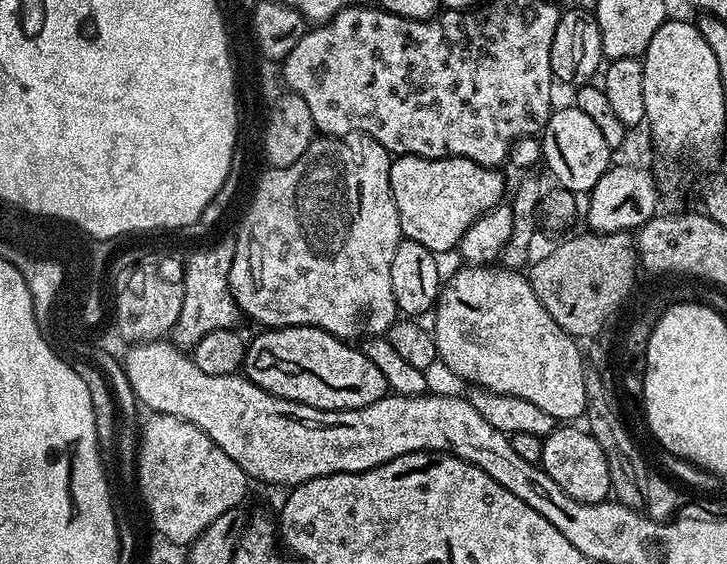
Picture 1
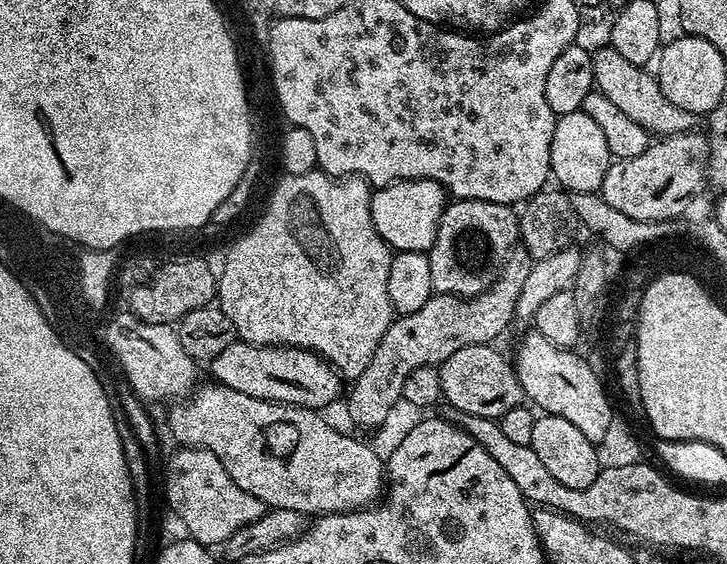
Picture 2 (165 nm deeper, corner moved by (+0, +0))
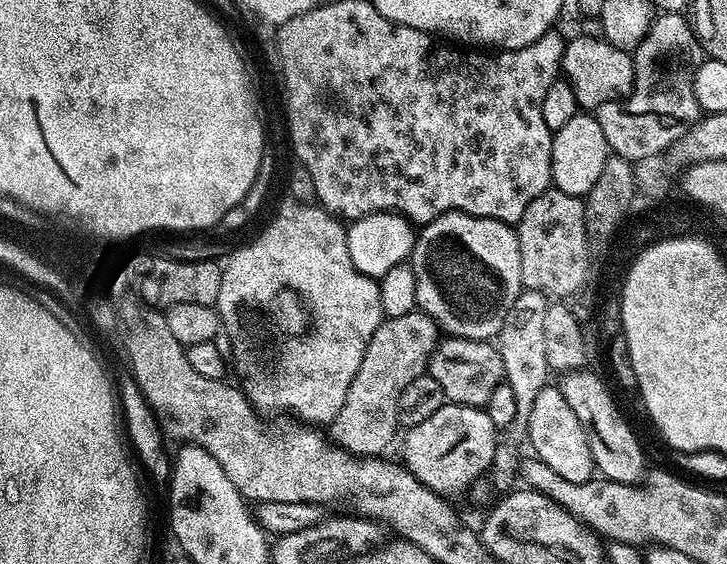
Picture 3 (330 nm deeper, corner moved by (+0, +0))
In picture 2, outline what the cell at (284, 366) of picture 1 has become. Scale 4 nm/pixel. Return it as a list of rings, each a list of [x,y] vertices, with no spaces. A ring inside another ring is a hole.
[[[237,342],[226,346],[218,358],[210,362],[211,379],[230,390],[250,394],[250,398],[276,400],[279,404],[297,404],[303,408],[324,410],[327,404],[341,399],[342,377],[327,360],[305,348],[282,348],[270,344]]]

